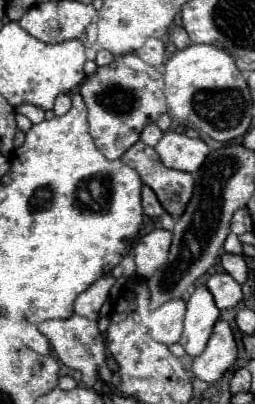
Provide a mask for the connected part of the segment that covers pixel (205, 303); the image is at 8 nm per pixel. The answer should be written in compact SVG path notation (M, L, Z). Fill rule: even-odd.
M196 286L188 304L186 304L186 318L184 318L184 334L180 344L188 352L188 356L200 356L206 348L210 338L212 326L220 318L220 310L216 308L212 294L206 286Z

